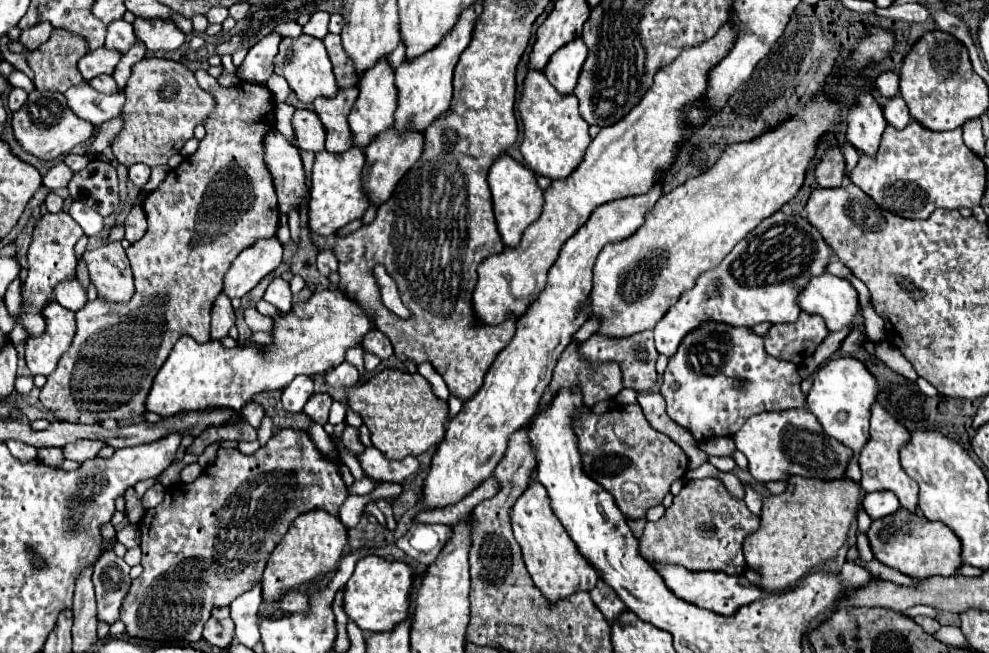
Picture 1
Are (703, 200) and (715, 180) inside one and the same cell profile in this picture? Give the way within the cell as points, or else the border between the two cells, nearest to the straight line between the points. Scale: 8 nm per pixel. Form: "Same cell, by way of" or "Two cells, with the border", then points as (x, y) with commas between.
Same cell, by way of (707, 189)

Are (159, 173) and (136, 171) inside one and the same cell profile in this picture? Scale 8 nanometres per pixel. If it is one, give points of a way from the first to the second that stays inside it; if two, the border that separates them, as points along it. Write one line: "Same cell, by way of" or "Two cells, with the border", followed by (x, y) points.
Two cells, with the border (141, 189), (145, 188), (148, 185), (148, 182), (150, 181), (151, 167)

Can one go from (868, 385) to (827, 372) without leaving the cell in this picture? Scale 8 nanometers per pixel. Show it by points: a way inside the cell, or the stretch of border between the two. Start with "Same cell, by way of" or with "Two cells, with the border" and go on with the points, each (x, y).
Same cell, by way of (856, 391)

